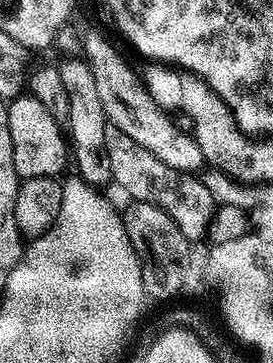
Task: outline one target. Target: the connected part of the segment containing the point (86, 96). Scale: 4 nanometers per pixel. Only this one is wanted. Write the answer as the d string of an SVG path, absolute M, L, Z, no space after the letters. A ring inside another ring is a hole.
M65 57L57 67L59 77L63 81L63 89L67 89L69 114L67 116L67 133L71 138L71 155L77 159L80 178L86 181L97 181L97 178L107 171L105 157L105 128L107 120L103 111L103 104L99 101L98 89L91 65L82 57ZM76 58L76 59L75 59Z

